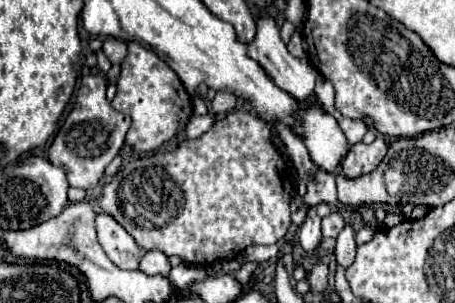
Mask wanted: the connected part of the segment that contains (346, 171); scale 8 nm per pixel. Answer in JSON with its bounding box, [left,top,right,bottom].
[341,137,387,177]

